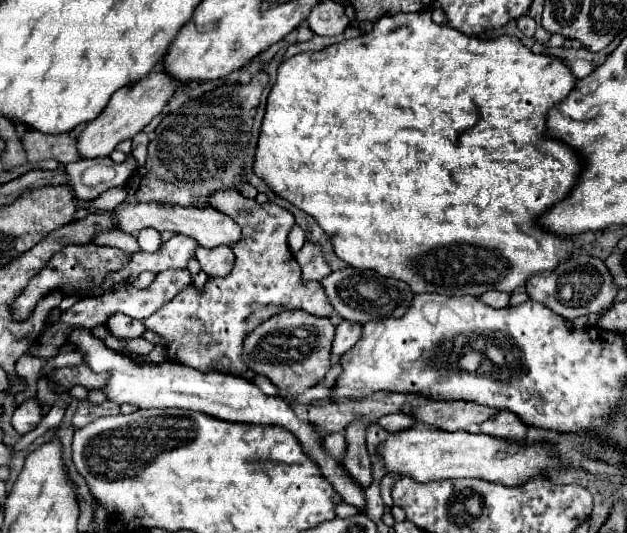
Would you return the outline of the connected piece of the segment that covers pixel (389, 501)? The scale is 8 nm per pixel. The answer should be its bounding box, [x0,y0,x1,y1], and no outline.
[380,474,399,507]

